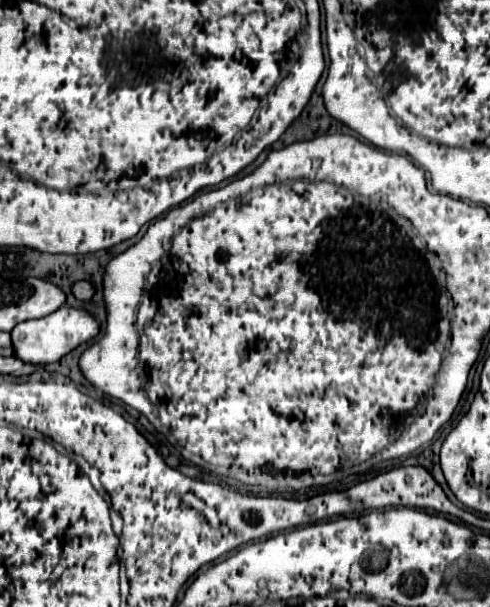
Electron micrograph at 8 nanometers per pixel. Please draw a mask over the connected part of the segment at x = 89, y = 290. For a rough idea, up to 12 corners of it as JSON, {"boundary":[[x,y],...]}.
{"boundary":[[77,281],[71,287],[75,299],[87,301],[93,297],[89,281]]}

